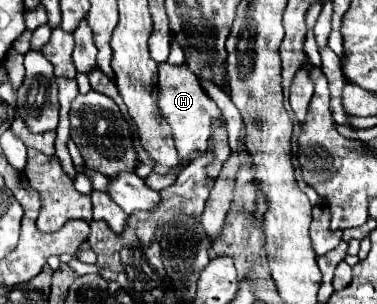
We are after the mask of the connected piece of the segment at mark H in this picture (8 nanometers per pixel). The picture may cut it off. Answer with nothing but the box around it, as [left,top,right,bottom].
[156,62,232,180]

